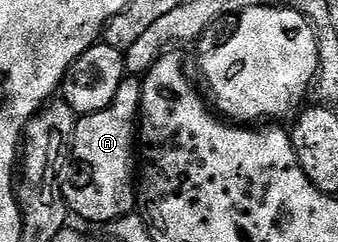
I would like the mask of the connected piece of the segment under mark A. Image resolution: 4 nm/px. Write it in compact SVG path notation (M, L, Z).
M125 77L111 107L98 113L81 115L76 120L76 128L70 146L70 154L76 158L80 166L80 187L68 187L62 191L62 198L68 205L73 216L85 219L88 223L115 224L117 219L123 219L137 210L137 184L134 182L134 140L138 135L138 120L140 118L140 84L136 77Z

